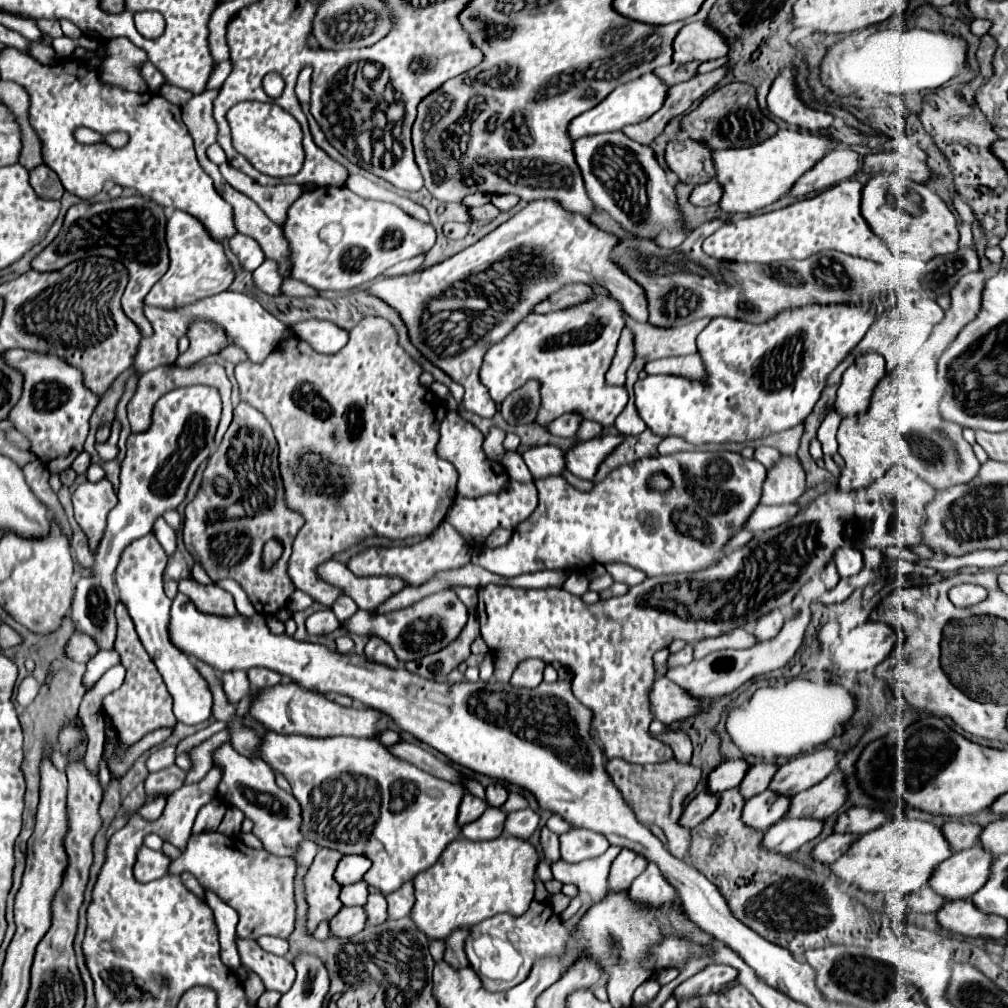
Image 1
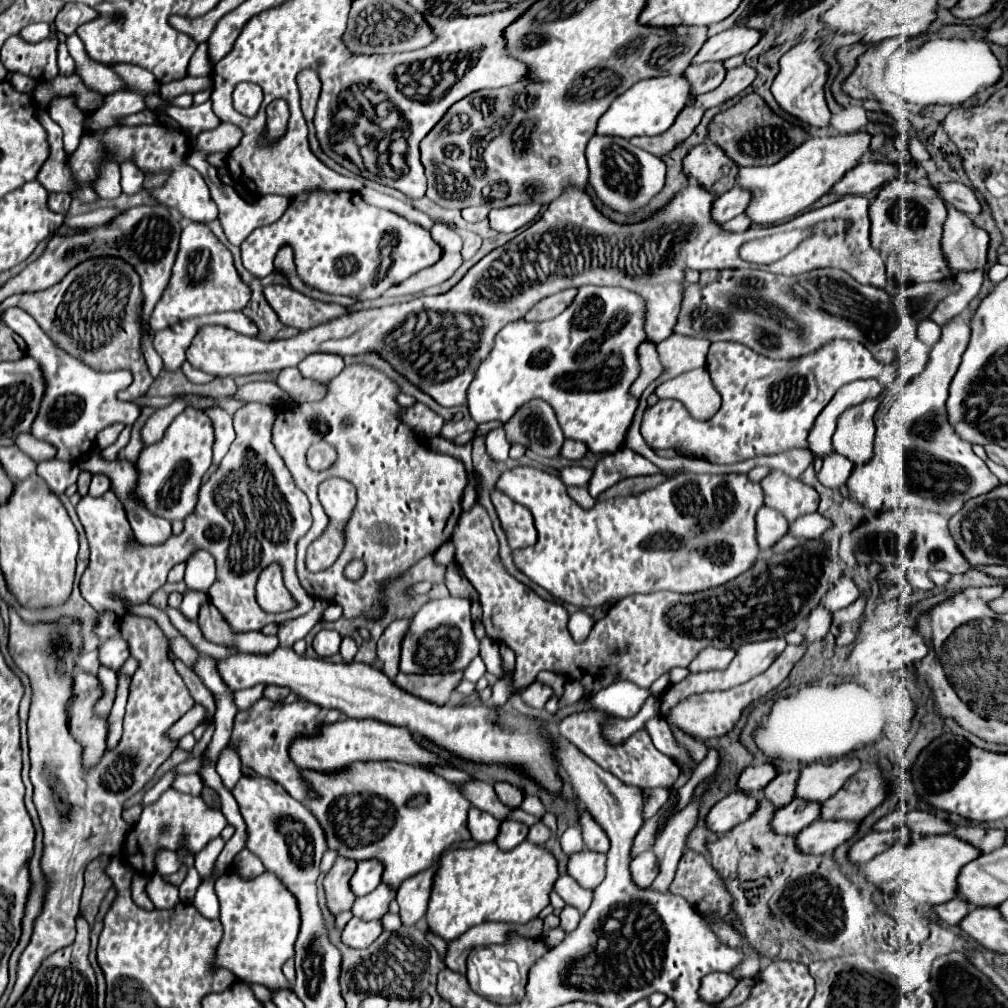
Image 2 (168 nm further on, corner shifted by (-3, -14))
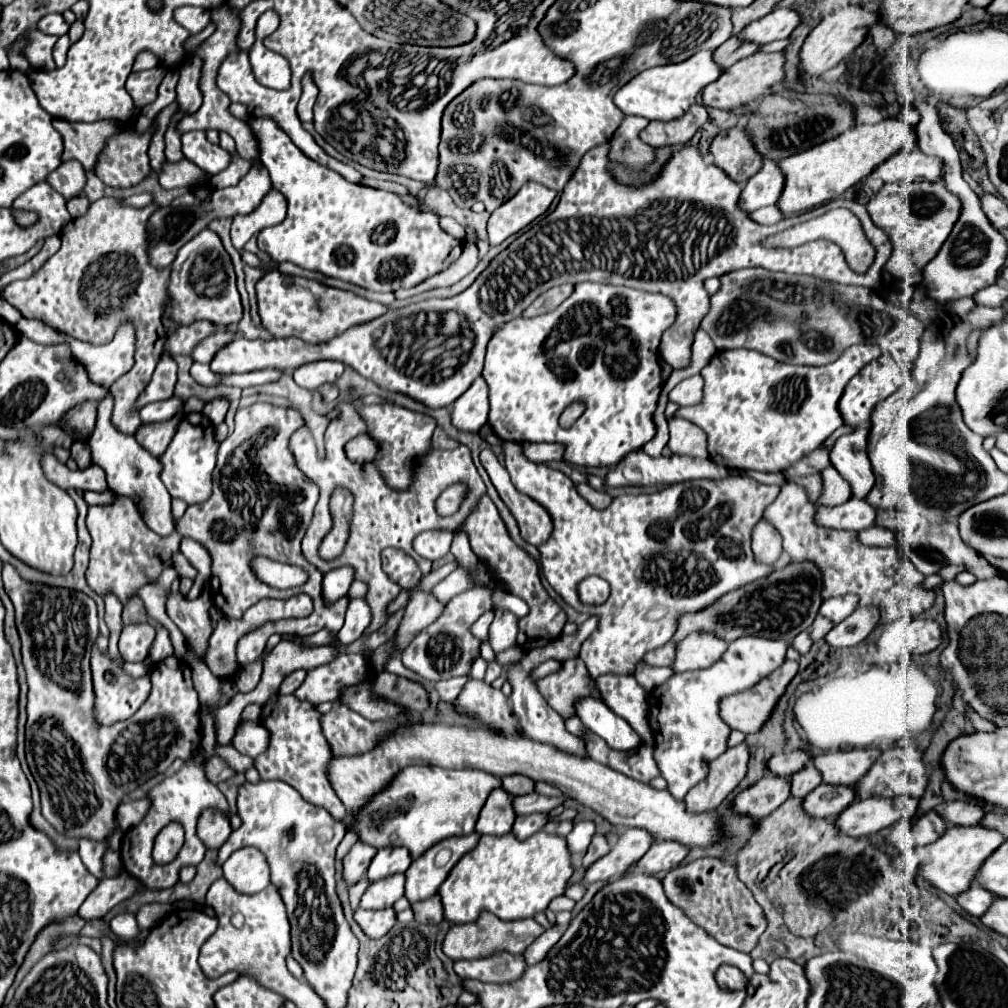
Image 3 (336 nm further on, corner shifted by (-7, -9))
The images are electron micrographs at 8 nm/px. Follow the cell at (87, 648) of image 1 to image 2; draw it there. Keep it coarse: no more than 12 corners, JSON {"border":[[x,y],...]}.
{"border":[[121,638],[99,646],[99,664],[115,672],[129,656]]}

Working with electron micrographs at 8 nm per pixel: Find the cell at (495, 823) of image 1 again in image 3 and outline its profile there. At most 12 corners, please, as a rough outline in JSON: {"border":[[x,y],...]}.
{"border":[[545,813],[521,815],[515,819],[513,833],[525,839],[545,827]]}

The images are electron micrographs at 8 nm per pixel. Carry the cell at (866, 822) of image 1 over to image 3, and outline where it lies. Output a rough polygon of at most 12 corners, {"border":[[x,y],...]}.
{"border":[[967,801],[939,805],[951,825],[979,825],[985,809]]}

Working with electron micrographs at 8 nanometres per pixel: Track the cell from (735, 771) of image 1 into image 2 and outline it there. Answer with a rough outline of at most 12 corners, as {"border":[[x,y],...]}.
{"border":[[769,762],[747,766],[737,780],[739,792],[757,794],[775,776]]}

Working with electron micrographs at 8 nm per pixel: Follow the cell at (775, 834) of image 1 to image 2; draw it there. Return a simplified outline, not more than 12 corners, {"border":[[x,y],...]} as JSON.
{"border":[[815,820],[795,836],[803,854],[833,852],[857,822]]}

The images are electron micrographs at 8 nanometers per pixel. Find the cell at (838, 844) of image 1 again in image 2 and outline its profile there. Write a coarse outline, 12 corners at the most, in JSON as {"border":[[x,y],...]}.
{"border":[[903,830],[871,832],[849,850],[853,864],[869,862],[895,840],[909,840]]}

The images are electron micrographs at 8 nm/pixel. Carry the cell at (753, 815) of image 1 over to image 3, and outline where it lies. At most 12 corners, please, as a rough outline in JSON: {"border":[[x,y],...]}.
{"border":[[821,783],[805,797],[813,817],[835,817],[857,799],[855,787]]}

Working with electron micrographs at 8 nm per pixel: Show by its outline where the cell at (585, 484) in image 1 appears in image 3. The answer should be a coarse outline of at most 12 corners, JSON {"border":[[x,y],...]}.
{"border":[[587,483],[577,485],[579,495],[595,509],[607,509],[613,501],[605,491]]}

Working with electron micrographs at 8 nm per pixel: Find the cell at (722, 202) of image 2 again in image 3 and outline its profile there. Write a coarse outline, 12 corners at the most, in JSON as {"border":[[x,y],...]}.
{"border":[[765,159],[741,195],[741,207],[775,205],[785,185],[777,161]]}

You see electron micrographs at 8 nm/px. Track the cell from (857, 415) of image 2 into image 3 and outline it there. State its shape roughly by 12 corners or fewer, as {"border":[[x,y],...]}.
{"border":[[867,429],[835,441],[831,463],[855,499],[875,485]]}

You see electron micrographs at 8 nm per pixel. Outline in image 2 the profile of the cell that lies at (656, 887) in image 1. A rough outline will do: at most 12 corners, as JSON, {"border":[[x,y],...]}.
{"border":[[697,802],[669,820],[653,852],[659,874],[651,890],[669,892]]}

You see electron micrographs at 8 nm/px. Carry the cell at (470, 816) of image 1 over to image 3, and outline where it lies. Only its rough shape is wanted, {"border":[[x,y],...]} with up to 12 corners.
{"border":[[505,789],[491,791],[475,831],[505,835],[517,815]]}

